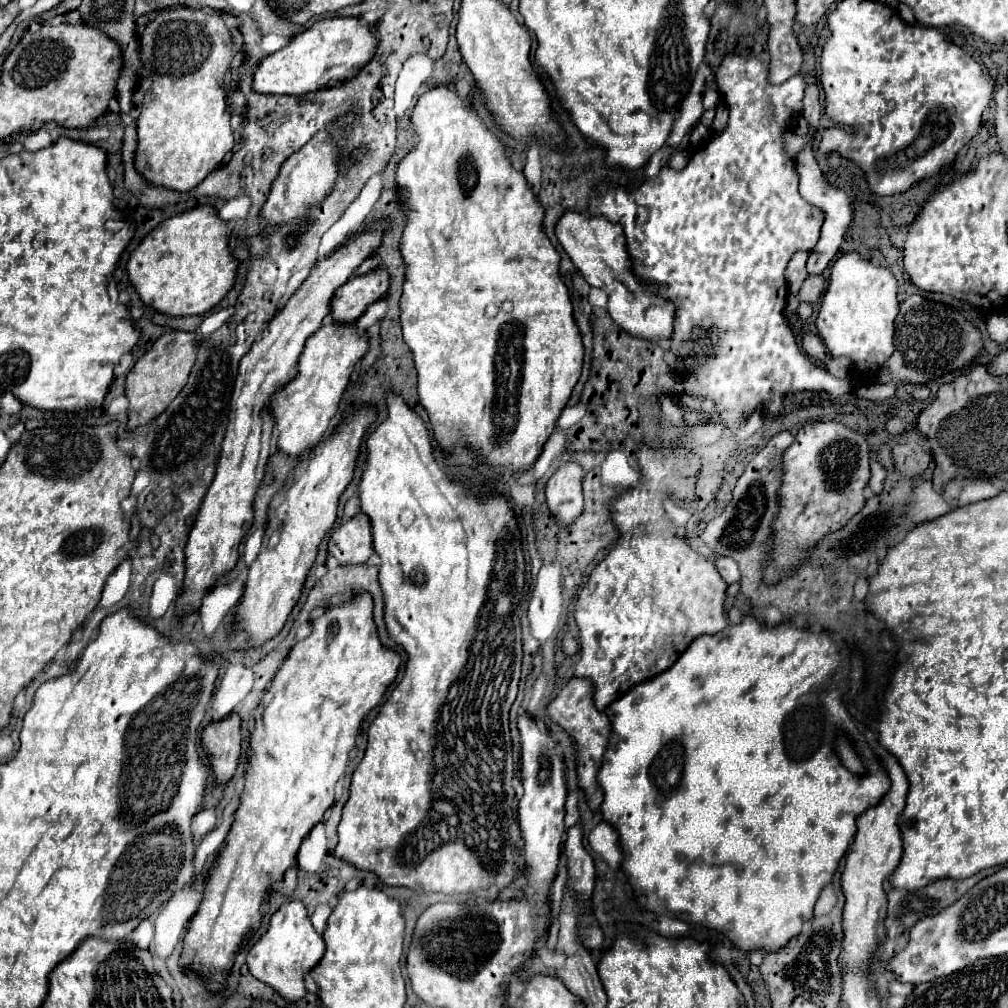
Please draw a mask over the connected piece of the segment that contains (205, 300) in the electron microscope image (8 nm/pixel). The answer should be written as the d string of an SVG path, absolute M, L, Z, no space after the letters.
M201 205L201 207L181 213L177 217L165 219L153 231L149 231L145 235L145 239L141 241L141 245L131 253L131 259L127 263L129 279L135 287L135 291L139 293L139 297L143 299L143 303L153 307L159 313L167 313L167 315L175 315L175 317L201 315L201 313L209 311L211 307L215 307L233 287L235 277L237 277L237 259L233 257L233 253L229 249L227 235L229 235L227 221L219 219L215 207L211 207L211 205Z

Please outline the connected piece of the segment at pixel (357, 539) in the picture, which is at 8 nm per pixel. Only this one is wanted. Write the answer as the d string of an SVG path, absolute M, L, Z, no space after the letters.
M359 513L343 521L333 531L327 549L329 549L329 555L335 557L341 565L365 563L375 553L369 517L365 513Z

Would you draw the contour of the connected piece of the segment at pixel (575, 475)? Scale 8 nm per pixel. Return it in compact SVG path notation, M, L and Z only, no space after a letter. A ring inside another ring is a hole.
M567 461L547 481L547 503L561 527L569 527L571 521L583 511L583 477L583 467L575 461Z

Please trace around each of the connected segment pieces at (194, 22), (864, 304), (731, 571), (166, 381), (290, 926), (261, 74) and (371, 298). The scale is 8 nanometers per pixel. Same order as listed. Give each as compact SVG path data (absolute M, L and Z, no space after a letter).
M169 7L151 21L141 35L141 59L143 69L151 77L151 89L143 99L143 109L137 119L139 147L135 165L137 171L153 185L163 185L173 191L191 191L197 187L233 149L235 137L231 129L231 109L223 89L223 77L235 57L233 35L225 27L221 15L207 13L201 9Z
M845 253L831 267L815 325L833 357L849 357L857 367L863 367L865 373L877 369L895 351L897 311L899 299L895 275L887 267L873 265L857 253Z
M719 557L715 561L715 569L719 571L719 575L725 579L727 585L731 583L737 583L739 581L739 567L733 559L727 559L727 557Z
M171 331L165 333L147 353L135 363L131 373L127 375L127 397L129 397L129 429L147 425L155 415L161 415L171 399L179 395L179 391L187 385L191 367L195 363L199 341L195 333L187 331Z
M289 899L273 915L269 931L251 947L247 955L247 969L255 979L271 987L285 1001L297 1003L299 999L305 997L305 975L319 963L323 951L325 943L321 935L313 929L303 903Z
M331 17L313 23L313 27L297 33L291 43L273 55L267 55L257 71L253 89L269 95L303 95L319 91L329 81L353 79L375 55L379 39L375 39L373 25L361 17Z
M377 269L375 273L363 273L351 277L341 285L331 299L331 317L339 323L357 321L365 309L385 297L389 291L389 271Z

